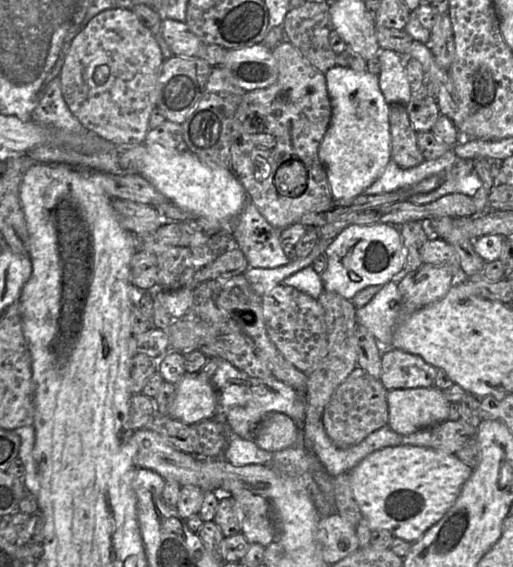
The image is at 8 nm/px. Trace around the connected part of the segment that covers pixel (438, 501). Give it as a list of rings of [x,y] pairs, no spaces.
[[[399,445],[385,447],[366,456],[350,471],[350,482],[354,499],[371,532],[387,530],[394,537],[414,543],[451,508],[472,472],[473,468],[455,454]]]

